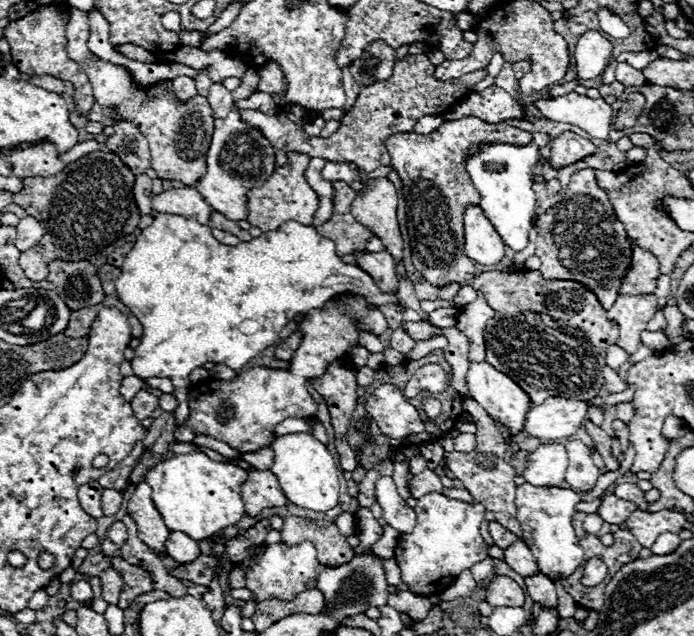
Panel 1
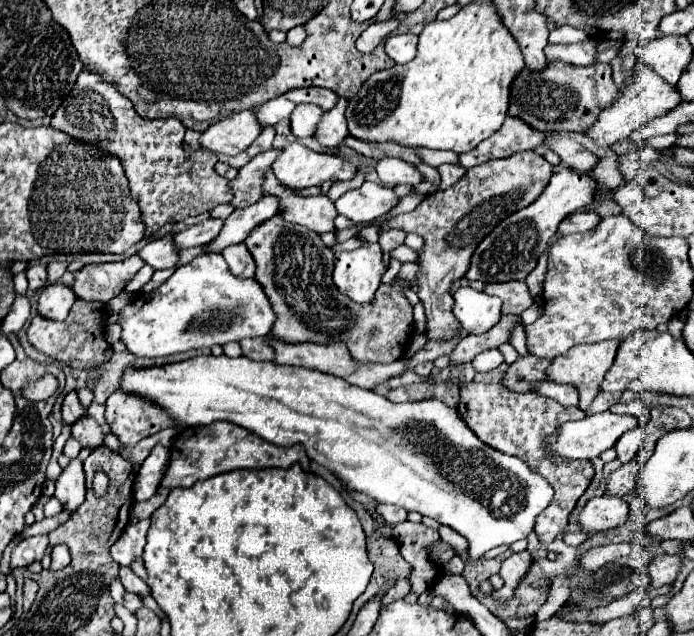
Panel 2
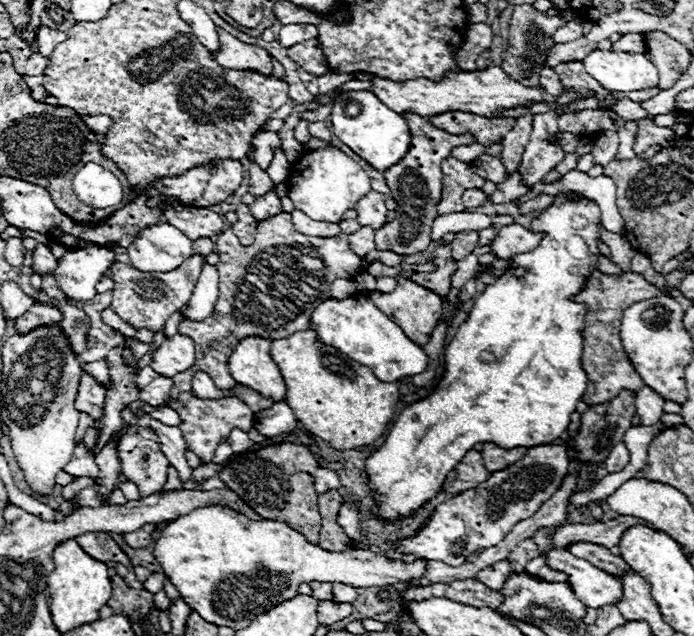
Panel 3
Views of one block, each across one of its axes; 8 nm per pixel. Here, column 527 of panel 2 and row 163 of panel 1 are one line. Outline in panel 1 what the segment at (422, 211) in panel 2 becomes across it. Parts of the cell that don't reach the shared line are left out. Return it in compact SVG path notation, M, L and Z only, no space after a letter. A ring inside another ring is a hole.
M68 8L68 24L66 24L66 36L68 36L68 56L80 64L80 68L86 72L92 88L94 98L102 106L104 114L110 118L126 118L136 122L144 136L150 142L150 154L152 154L152 168L156 170L158 178L162 180L180 180L184 186L196 186L196 182L206 174L206 154L210 148L210 140L214 134L214 116L208 100L204 96L194 96L194 100L188 100L186 104L178 102L174 96L170 96L170 84L158 84L154 88L140 90L134 86L128 70L122 66L114 66L110 62L98 60L94 56L86 42L90 36L88 28L88 16L86 12L78 8Z

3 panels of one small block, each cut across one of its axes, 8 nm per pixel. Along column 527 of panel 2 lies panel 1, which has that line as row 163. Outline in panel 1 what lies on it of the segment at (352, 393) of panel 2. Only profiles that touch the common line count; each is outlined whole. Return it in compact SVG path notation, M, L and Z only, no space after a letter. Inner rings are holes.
M532 134L530 144L512 146L512 144L480 144L480 150L466 158L466 172L474 188L480 194L480 208L486 218L494 224L502 240L516 252L524 250L528 244L530 222L534 216L536 196L532 190L534 184L534 166L540 158L540 150L550 142L548 134Z

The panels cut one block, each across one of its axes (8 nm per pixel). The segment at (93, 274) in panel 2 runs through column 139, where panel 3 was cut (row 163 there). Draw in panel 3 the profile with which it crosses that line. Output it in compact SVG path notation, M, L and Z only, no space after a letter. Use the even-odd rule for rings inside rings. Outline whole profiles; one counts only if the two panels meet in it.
M262 132L262 134L254 136L252 144L254 144L254 160L258 162L258 166L262 170L268 170L272 158L274 158L274 150L282 146L278 134L276 132Z

